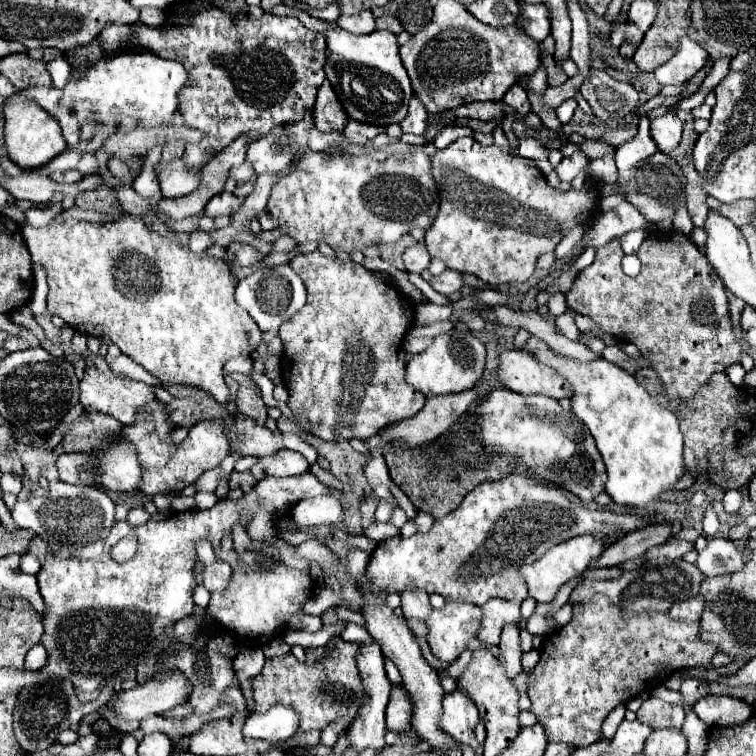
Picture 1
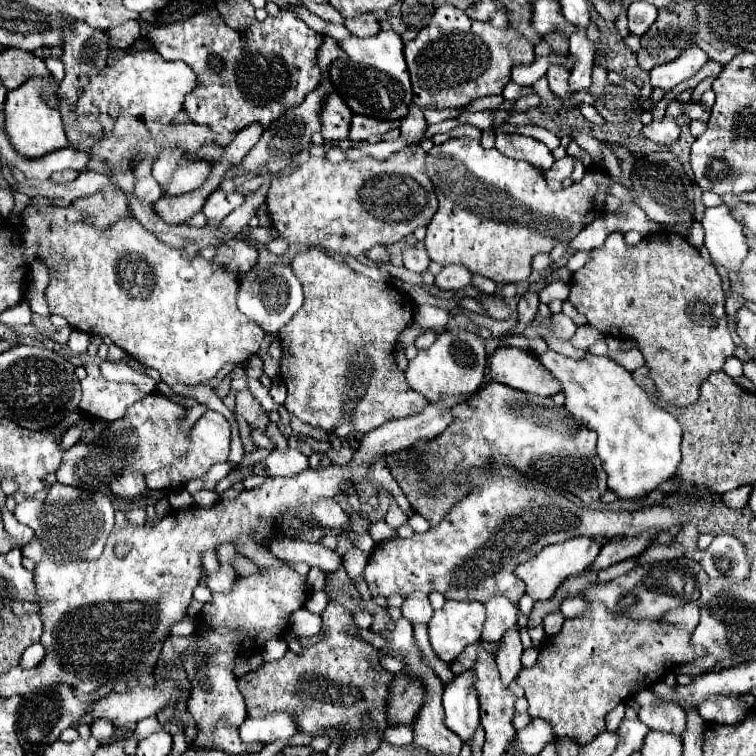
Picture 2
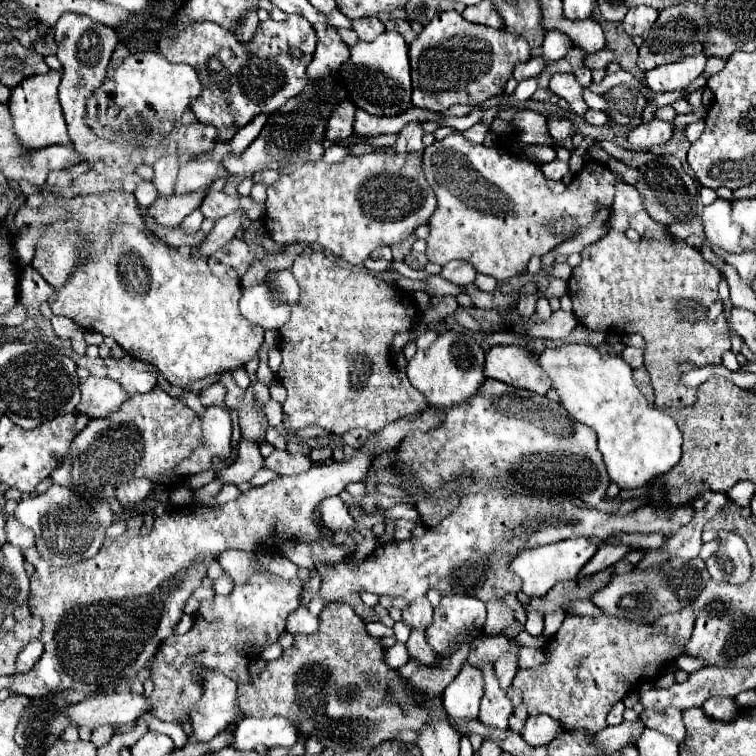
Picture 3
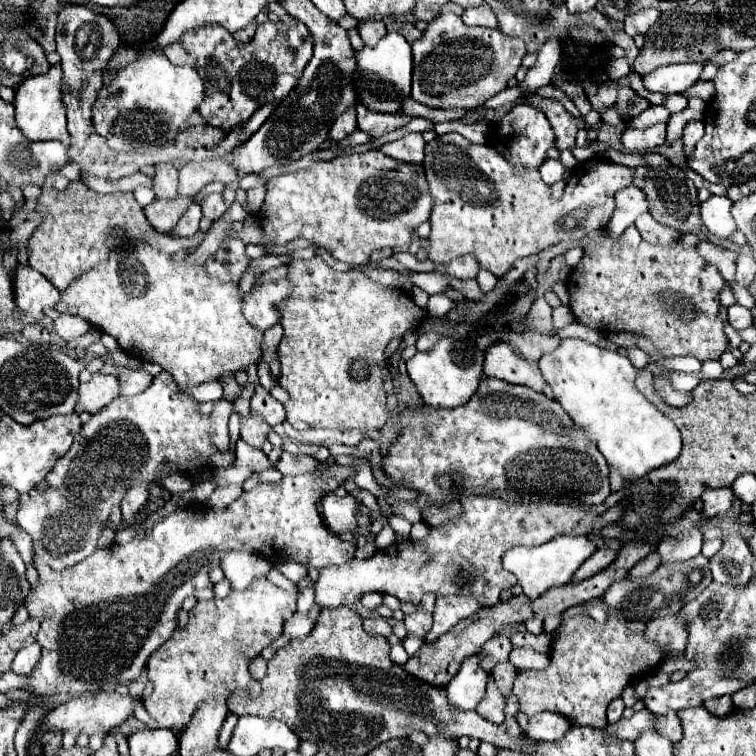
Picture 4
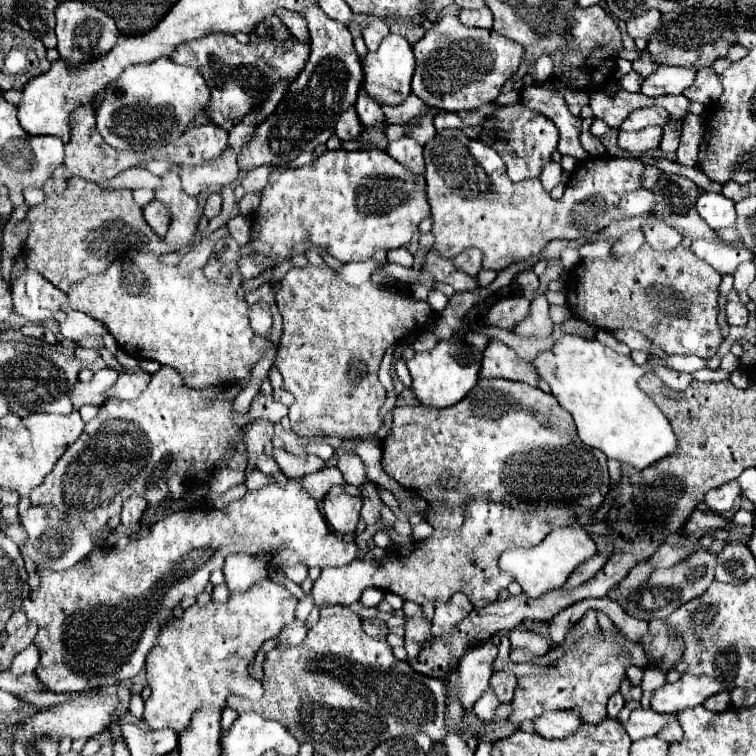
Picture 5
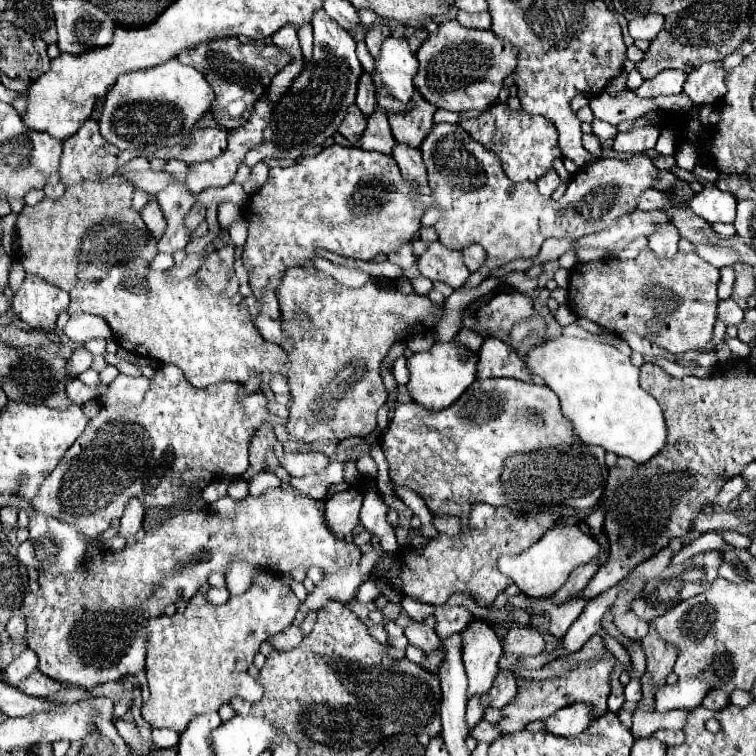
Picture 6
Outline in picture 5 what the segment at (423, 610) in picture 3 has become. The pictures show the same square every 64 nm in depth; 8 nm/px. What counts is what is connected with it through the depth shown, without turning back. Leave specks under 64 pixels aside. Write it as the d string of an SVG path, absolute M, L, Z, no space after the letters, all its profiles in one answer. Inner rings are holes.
M424 616L408 618L408 622L406 622L406 638L412 638L412 640L416 640L420 644L430 640L430 620L426 620Z

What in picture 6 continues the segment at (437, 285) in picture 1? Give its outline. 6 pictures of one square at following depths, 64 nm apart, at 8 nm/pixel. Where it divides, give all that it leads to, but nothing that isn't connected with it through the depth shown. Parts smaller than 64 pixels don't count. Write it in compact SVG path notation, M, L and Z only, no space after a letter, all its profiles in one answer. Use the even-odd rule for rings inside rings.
M472 244L472 246L464 248L462 256L464 256L464 264L468 266L470 272L476 272L484 264L484 260L486 260L486 252L478 244Z

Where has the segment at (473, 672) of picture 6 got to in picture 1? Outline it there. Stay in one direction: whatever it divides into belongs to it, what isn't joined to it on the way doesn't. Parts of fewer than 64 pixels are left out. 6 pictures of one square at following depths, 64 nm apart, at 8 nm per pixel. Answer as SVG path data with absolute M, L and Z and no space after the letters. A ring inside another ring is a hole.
M454 690L444 696L444 714L440 718L440 730L452 736L460 744L474 744L474 726L478 724L476 706L462 694Z

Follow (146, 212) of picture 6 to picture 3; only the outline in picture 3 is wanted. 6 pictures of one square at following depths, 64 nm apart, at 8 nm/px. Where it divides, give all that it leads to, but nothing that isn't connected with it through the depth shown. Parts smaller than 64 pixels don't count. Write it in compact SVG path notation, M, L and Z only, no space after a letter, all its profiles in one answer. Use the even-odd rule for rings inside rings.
M206 188L194 194L184 194L184 196L170 196L170 198L156 198L154 204L148 208L150 216L162 224L162 226L180 226L182 220L196 208L200 208L202 200L206 196Z

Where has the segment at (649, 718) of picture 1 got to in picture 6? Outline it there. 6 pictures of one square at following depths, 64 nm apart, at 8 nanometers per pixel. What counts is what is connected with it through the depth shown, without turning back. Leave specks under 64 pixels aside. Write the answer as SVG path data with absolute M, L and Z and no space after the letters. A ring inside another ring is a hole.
M660 730L654 734L654 738L658 738L660 742L668 744L668 746L676 746L684 742L684 732L682 730Z

